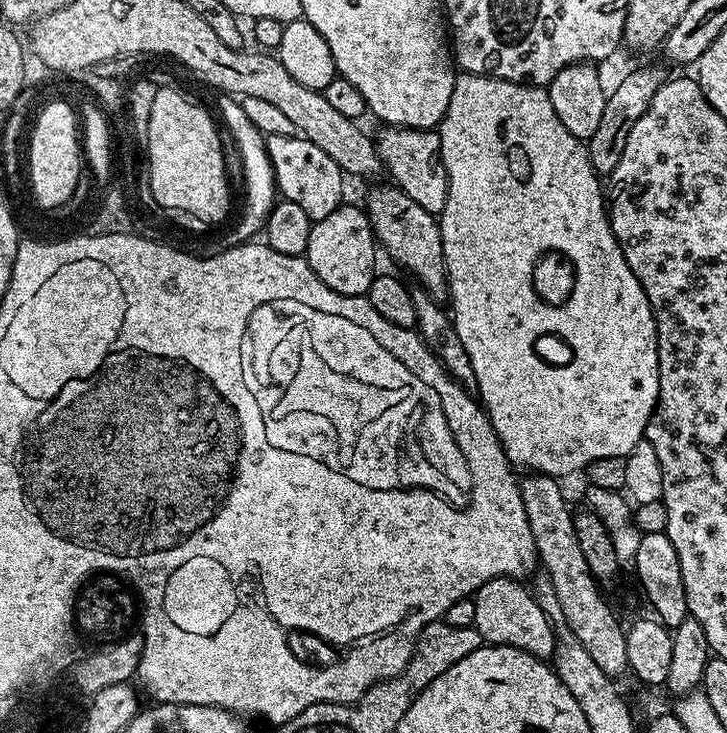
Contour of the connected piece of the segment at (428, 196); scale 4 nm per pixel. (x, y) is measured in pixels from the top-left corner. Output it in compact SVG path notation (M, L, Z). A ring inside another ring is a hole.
M381 127L380 136L375 137L380 163L392 175L391 183L396 185L422 209L443 213L448 201L448 175L440 160L440 133L431 128Z

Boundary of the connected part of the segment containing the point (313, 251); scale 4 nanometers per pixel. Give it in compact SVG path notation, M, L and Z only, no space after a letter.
M341 203L334 214L326 214L326 218L313 223L306 259L314 274L318 274L320 281L330 286L330 290L343 296L362 296L370 290L370 282L378 274L378 243L365 209L348 203Z

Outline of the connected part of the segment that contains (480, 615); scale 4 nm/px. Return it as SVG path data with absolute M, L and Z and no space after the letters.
M499 576L483 584L474 594L474 627L485 645L511 644L514 648L526 650L531 656L555 657L557 629L535 595L520 584L523 583L511 576Z

